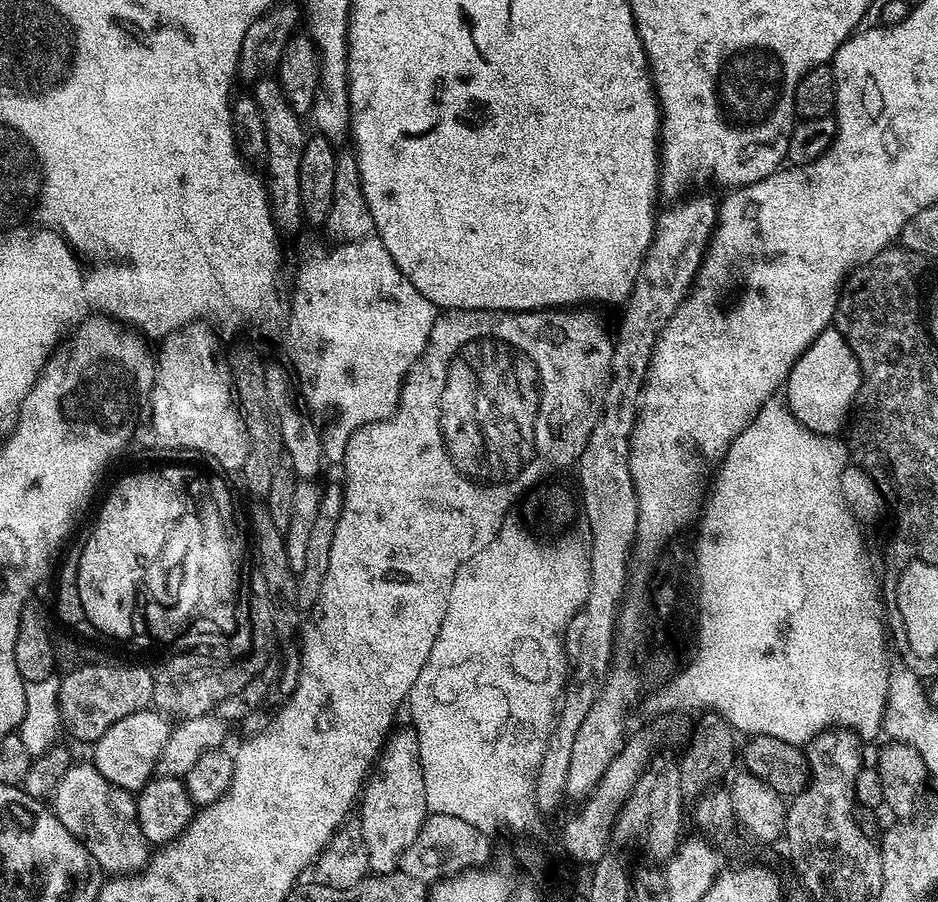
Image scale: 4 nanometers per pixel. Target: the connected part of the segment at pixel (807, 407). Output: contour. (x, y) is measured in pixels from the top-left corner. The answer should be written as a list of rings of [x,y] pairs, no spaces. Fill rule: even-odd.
[[[835,326],[825,328],[813,344],[805,350],[803,355],[796,360],[791,375],[786,381],[786,393],[788,392],[787,411],[795,416],[796,421],[809,428],[811,432],[822,432],[825,434],[839,433],[839,428],[845,427],[850,413],[856,402],[856,395],[860,389],[860,367],[850,350],[850,346],[842,338],[842,334]]]

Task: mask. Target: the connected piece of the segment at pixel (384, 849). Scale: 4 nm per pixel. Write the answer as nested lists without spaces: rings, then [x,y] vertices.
[[[411,726],[399,728],[385,739],[378,763],[358,800],[358,823],[366,838],[370,869],[376,874],[397,871],[401,853],[410,842],[414,842],[418,830],[422,830],[422,822],[429,814],[418,734]]]

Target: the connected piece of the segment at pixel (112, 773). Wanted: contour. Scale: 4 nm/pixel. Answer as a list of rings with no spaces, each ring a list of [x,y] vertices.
[[[155,710],[135,712],[122,722],[114,722],[100,740],[95,741],[96,760],[94,766],[114,786],[129,790],[139,790],[153,779],[156,760],[162,754],[170,735],[169,723]]]

